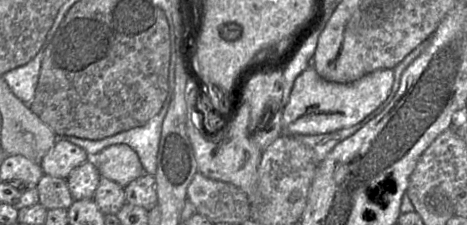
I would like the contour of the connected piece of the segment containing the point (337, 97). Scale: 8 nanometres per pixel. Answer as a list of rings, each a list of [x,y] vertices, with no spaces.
[[[428,39],[413,49],[393,69],[377,69],[349,83],[328,81],[316,72],[313,65],[308,67],[295,79],[289,98],[282,109],[282,134],[322,134],[359,123],[386,99],[389,92],[398,90],[403,72],[423,52],[427,43]]]

